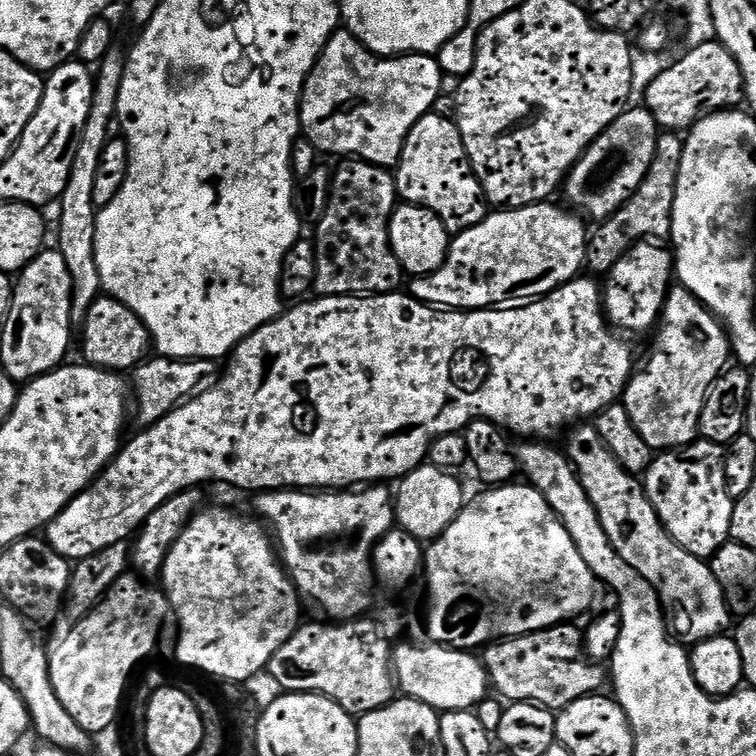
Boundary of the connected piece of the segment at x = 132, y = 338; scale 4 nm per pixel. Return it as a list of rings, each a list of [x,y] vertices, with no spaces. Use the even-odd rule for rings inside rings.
[[[107,294],[99,295],[90,306],[80,333],[78,348],[80,344],[81,350],[84,351],[83,363],[90,364],[93,368],[105,368],[107,372],[131,373],[144,363],[150,352],[150,337],[138,314],[130,310],[130,306]]]

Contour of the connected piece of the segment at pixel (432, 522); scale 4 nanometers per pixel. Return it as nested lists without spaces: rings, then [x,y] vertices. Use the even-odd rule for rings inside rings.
[[[423,463],[413,470],[409,476],[399,481],[394,492],[394,520],[403,531],[409,532],[412,537],[421,542],[431,542],[444,533],[446,526],[458,518],[464,509],[466,495],[460,485],[459,475],[444,472],[430,463]]]

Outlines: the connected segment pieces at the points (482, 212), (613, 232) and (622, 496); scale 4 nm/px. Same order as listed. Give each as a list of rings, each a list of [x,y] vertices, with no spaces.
[[[431,114],[423,116],[406,138],[394,175],[399,199],[405,204],[417,204],[438,214],[450,234],[465,232],[489,215],[484,191],[468,161],[466,146],[455,120]]]
[[[679,143],[672,144],[669,148],[657,147],[656,157],[654,162],[650,162],[650,170],[642,182],[642,186],[638,186],[635,194],[625,204],[621,204],[610,218],[599,221],[591,229],[588,249],[584,255],[587,271],[611,273],[618,258],[622,258],[636,244],[660,238],[656,236],[671,237],[678,170],[682,166],[680,149]]]
[[[584,422],[573,427],[567,436],[566,455],[582,482],[582,490],[586,490],[586,494],[598,514],[598,522],[602,522],[602,530],[606,530],[606,538],[610,538],[614,550],[618,550],[622,562],[634,566],[634,570],[654,588],[660,599],[660,607],[664,609],[664,619],[668,621],[668,627],[673,637],[695,646],[703,640],[727,633],[733,623],[734,613],[728,606],[722,586],[718,586],[718,578],[714,578],[711,563],[699,560],[694,554],[682,550],[682,546],[678,546],[678,542],[674,542],[674,538],[670,538],[668,531],[661,526],[650,498],[644,492],[643,483],[637,477],[631,476],[620,465],[618,458],[614,458],[610,454],[610,450],[602,442],[598,430],[591,423]]]

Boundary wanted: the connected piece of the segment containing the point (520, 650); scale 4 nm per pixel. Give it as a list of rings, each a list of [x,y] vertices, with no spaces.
[[[568,622],[555,624],[553,628],[487,645],[482,659],[491,687],[495,691],[497,688],[505,701],[537,704],[553,710],[570,706],[570,702],[578,702],[583,696],[599,693],[603,689],[600,687],[606,684],[605,665],[586,658],[581,629],[572,626]]]

